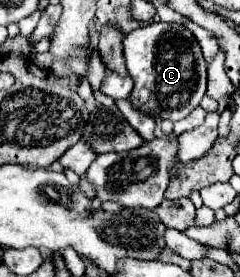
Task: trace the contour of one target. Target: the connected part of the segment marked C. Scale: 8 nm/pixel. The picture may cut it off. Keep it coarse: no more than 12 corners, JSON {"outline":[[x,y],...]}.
{"outline":[[181,24],[123,38],[145,114],[177,122],[201,104],[207,62]]}

